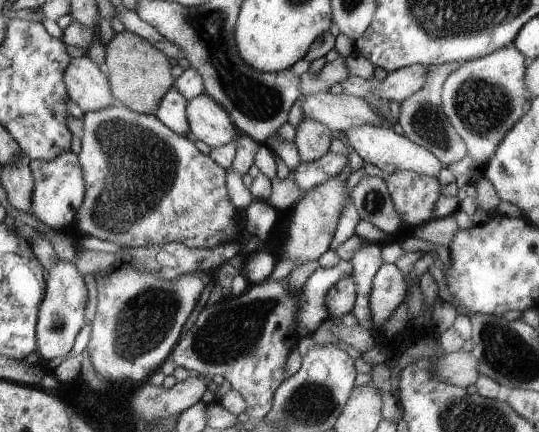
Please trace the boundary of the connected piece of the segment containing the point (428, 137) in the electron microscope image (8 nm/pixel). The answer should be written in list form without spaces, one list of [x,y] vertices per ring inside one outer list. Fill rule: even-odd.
[[[445,59],[440,64],[429,65],[425,84],[416,93],[410,94],[410,97],[399,103],[400,111],[397,122],[402,126],[404,136],[415,144],[431,151],[443,163],[444,167],[459,162],[467,152],[464,140],[458,135],[442,109],[441,98],[443,83],[448,75],[460,66],[458,62],[450,63]]]

